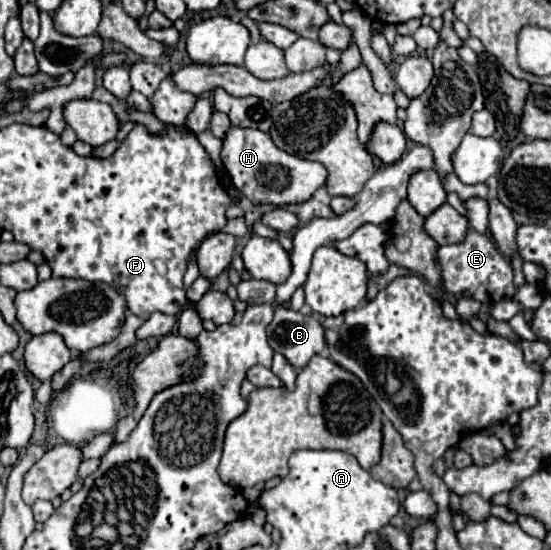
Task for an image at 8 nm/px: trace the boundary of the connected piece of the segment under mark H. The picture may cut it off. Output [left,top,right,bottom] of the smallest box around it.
[220,127,326,203]

